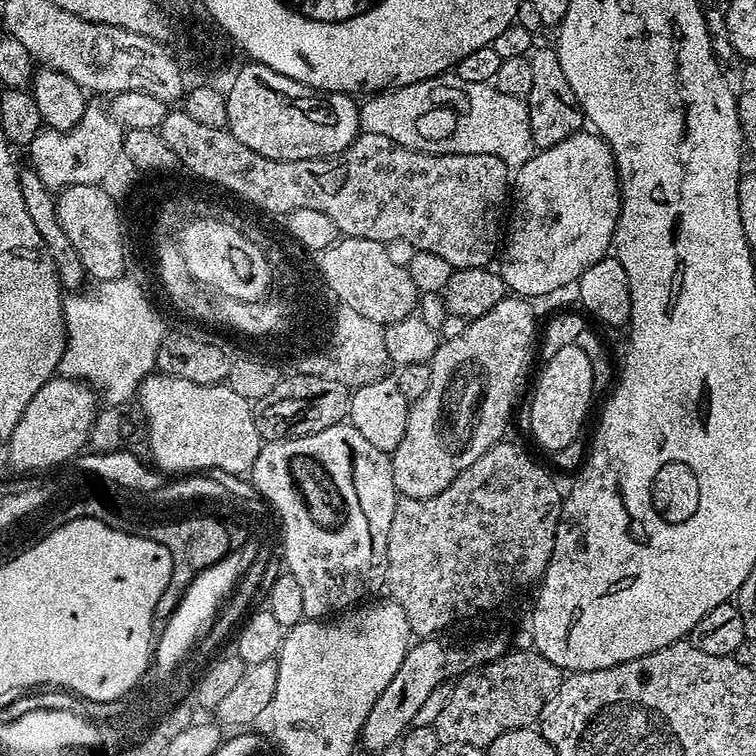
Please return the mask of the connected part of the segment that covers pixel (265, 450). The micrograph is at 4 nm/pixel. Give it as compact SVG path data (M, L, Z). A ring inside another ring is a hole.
M341 422L322 430L318 434L309 436L299 436L293 440L273 440L265 443L260 449L258 458L254 462L250 479L256 483L256 488L261 497L270 505L275 519L280 519L278 528L284 531L284 560L286 571L294 578L298 578L298 586L302 586L302 610L305 617L309 620L319 620L328 618L337 610L348 610L353 606L359 605L371 592L376 592L385 587L386 581L384 575L388 569L388 539L390 538L390 522L394 518L394 506L398 499L398 493L394 486L394 474L392 473L392 461L389 453L378 450L378 446L366 442L358 430L347 422Z

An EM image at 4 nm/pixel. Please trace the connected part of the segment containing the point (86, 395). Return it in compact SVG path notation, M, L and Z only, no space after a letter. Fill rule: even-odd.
M57 375L48 380L42 390L30 398L26 410L22 410L22 418L18 418L18 426L14 426L14 434L10 434L6 451L13 466L20 472L44 472L76 460L85 451L96 422L95 395L89 385L69 380L67 376Z

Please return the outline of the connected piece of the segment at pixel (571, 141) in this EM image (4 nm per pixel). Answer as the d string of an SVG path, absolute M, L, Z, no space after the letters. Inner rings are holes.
M581 130L554 146L539 149L514 172L514 203L510 208L512 225L509 228L507 225L506 243L498 260L505 289L520 298L533 298L558 291L564 280L575 285L594 262L609 255L619 213L620 182L616 179L616 163L608 143L595 131Z

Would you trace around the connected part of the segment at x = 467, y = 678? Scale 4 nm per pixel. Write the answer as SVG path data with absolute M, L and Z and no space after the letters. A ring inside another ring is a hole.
M505 651L504 655L499 656L496 660L490 660L486 664L468 669L451 685L446 698L446 706L442 706L442 714L438 714L434 725L442 744L466 742L466 746L478 746L486 750L494 742L494 738L498 738L510 730L535 725L539 721L542 706L546 706L546 702L558 690L562 679L562 670L554 662L542 658L540 652L527 651Z

